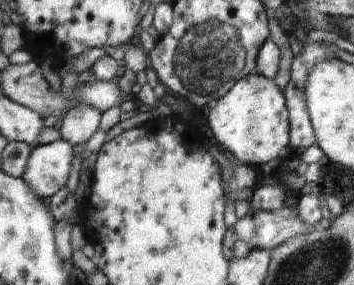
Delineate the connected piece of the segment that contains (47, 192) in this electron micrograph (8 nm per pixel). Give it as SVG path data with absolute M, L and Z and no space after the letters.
M64 139L36 145L21 177L37 197L50 198L67 184L73 156L79 152Z

